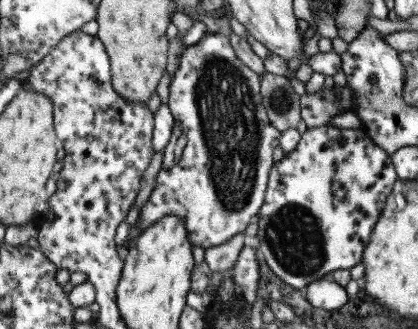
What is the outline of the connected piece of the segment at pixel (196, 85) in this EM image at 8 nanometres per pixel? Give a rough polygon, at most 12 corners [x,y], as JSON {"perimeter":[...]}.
{"perimeter":[[206,31],[170,81],[175,126],[141,229],[192,245],[258,215],[281,132],[260,75]]}

